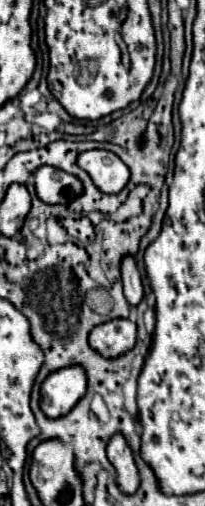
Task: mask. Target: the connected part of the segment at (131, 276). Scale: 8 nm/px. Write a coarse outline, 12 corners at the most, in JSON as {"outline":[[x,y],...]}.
{"outline":[[133,257],[123,259],[121,275],[125,299],[139,305],[143,285]]}

